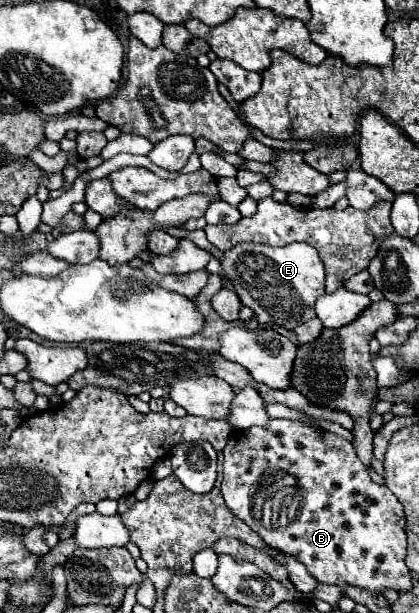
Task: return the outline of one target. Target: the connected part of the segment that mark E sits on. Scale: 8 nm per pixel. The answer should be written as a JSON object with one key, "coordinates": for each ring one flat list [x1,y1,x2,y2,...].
{"coordinates":[[239,243,231,251,225,251,221,265,231,281,227,287,239,295,243,305,255,311,261,323,275,323,293,331,293,327,317,317,313,303,325,293,325,269,315,247,307,243,291,243,285,247]]}

